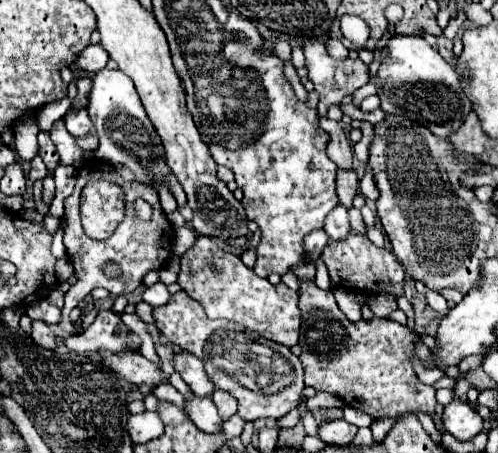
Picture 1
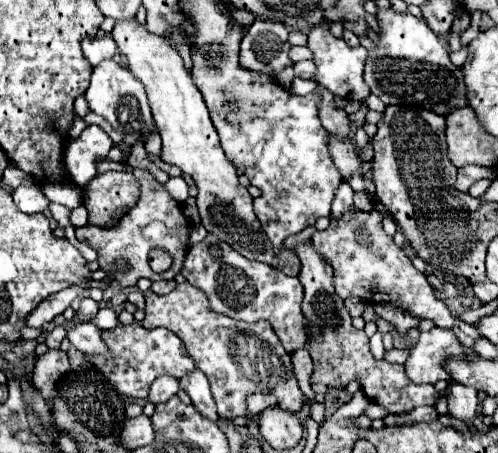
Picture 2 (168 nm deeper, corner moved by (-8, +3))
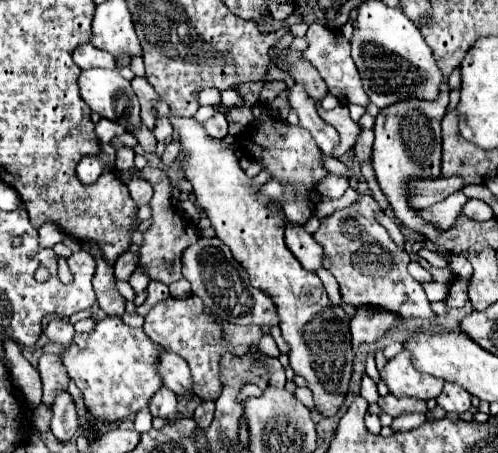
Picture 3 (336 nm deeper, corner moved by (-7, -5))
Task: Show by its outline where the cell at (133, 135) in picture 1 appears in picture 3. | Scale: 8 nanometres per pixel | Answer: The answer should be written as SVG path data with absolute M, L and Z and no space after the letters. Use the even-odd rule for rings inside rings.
M83 70L79 76L79 92L87 106L103 118L119 122L125 128L139 126L139 100L131 82L119 70Z

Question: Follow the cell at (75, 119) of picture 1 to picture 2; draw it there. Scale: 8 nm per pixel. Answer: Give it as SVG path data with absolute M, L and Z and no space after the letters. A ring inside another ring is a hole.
M90 124L84 128L80 138L68 142L64 162L70 172L70 180L76 186L88 184L96 176L96 160L106 156L112 148L112 138L102 126Z

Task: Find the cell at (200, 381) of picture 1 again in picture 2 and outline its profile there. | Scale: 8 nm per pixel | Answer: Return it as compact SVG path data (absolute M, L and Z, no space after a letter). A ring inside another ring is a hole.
M118 324L118 328L114 328L112 332L102 332L104 342L108 344L108 348L112 348L112 360L104 358L104 356L92 356L92 364L94 368L100 368L108 380L112 380L112 384L116 384L116 390L122 392L122 396L132 396L132 398L146 398L148 396L148 388L152 384L152 380L160 374L170 374L174 378L182 378L184 374L190 374L196 370L196 364L192 360L192 356L188 354L186 346L182 344L182 340L178 340L178 336L174 336L172 332L168 332L166 328L154 328L154 330L146 330L140 324Z

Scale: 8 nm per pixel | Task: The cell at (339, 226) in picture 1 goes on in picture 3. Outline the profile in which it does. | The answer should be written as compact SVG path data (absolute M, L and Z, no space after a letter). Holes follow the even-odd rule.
M327 174L317 184L317 192L321 196L327 196L327 198L341 198L347 188L349 188L347 178L345 176L337 176L337 174Z

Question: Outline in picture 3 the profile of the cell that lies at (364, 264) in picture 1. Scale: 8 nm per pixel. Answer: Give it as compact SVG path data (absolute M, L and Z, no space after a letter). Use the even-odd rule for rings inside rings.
M359 192L357 202L349 208L335 210L321 220L313 238L323 246L323 266L337 278L343 300L355 308L379 306L401 318L433 320L435 314L421 284L407 272L409 254L399 248L389 232L375 220L379 204L371 194Z

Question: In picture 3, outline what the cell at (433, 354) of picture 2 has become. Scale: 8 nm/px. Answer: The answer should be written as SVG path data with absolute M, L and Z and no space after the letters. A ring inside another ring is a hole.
M399 352L387 362L387 366L381 370L381 380L387 384L389 394L397 398L407 396L417 400L437 398L445 384L445 380L441 378L421 376L421 372L413 368L407 352Z

